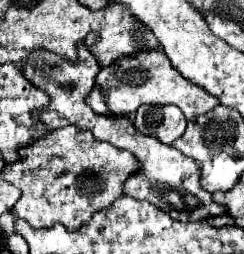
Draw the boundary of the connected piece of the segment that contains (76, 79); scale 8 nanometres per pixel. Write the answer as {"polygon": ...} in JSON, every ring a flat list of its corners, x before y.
{"polygon":[[82,43,78,45,78,59,76,61,66,59,56,53,50,53,50,51,44,51,44,49,32,51,28,55,28,59,22,61,20,71,34,87,42,89,50,97,48,107,42,111,34,111,32,117,36,121,44,123,44,127,48,131,58,129,58,127,66,127,66,125,74,125,80,131,90,131,94,135,94,139,98,139,98,141,106,141,114,147,128,149,138,159,142,169,126,179,124,193,134,199,150,201,158,209,168,211,172,219,176,219,176,221,202,221,212,215,224,215,226,209,222,205,214,203,212,195,200,187,198,165,190,157,182,155,172,145,160,145,160,141,156,141,156,137,142,135,140,131,136,131,132,119,100,115,86,103,86,97,90,95,90,91,94,87,94,77,96,77,98,69,100,69,100,65,96,63,96,57]]}

